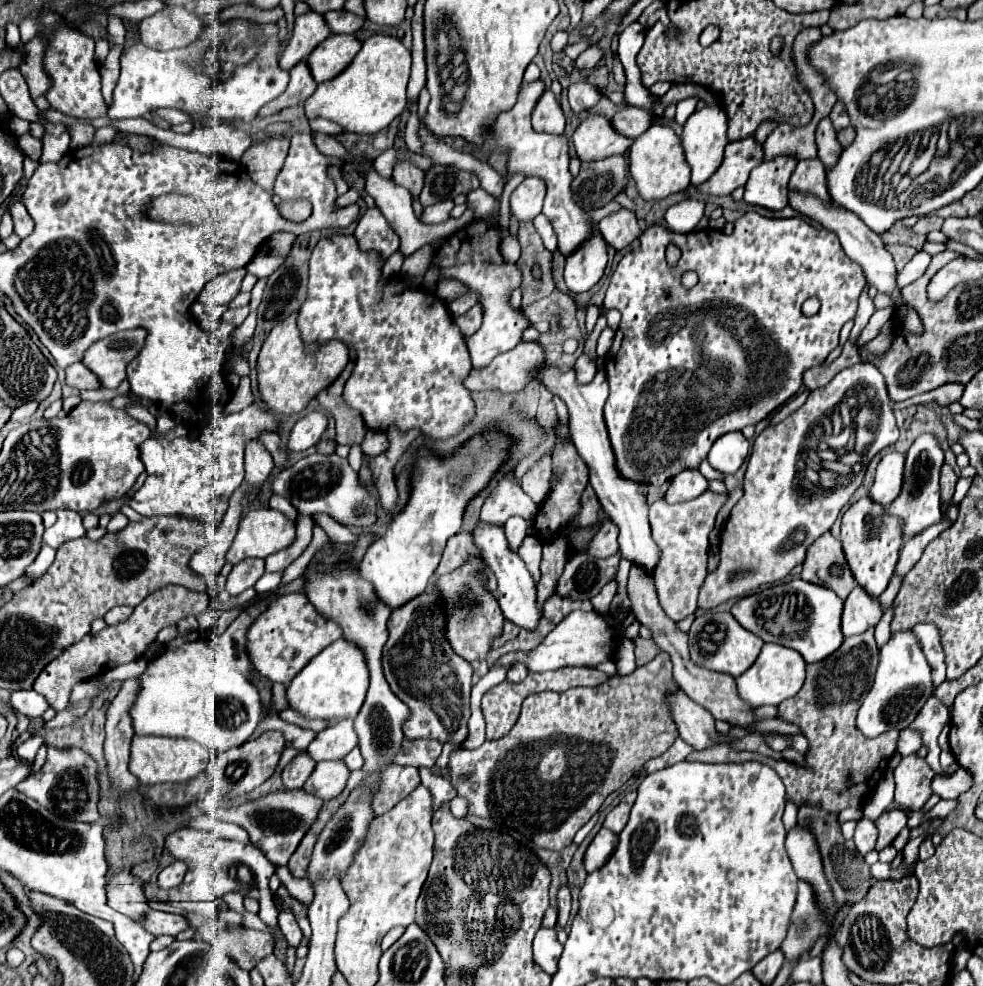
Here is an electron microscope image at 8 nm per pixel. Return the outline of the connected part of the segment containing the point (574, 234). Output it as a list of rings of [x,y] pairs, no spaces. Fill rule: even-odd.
[[[538,78],[534,82],[524,82],[522,90],[518,94],[518,100],[514,104],[514,108],[500,112],[498,118],[494,120],[494,124],[490,124],[484,130],[484,142],[478,150],[472,150],[472,156],[476,156],[478,160],[488,162],[490,154],[496,148],[506,150],[506,172],[502,174],[502,182],[506,184],[514,174],[524,174],[526,178],[540,178],[546,182],[546,200],[544,200],[544,216],[552,222],[554,232],[558,236],[558,248],[560,252],[566,256],[570,254],[580,242],[582,238],[586,238],[590,234],[590,230],[596,226],[582,208],[578,208],[572,200],[570,194],[570,182],[572,182],[572,174],[568,172],[568,140],[564,136],[556,136],[556,134],[544,134],[544,132],[536,132],[530,124],[532,112],[538,104],[538,98],[548,90],[548,84]]]

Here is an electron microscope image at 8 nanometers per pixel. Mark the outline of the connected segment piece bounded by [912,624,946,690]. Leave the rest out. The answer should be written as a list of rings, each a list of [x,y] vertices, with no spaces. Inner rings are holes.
[[[920,624],[912,628],[916,640],[920,642],[920,648],[932,668],[932,690],[936,690],[946,680],[946,664],[944,664],[944,652],[940,646],[940,636],[934,626]]]

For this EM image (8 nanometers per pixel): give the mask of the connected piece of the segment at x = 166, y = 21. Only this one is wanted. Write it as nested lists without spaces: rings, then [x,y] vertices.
[[[166,6],[138,24],[140,42],[152,50],[188,46],[202,32],[204,22],[184,6]]]

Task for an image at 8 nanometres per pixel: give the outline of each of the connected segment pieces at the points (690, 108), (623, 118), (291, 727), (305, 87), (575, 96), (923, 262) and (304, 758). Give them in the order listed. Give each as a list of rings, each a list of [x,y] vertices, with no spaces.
[[[694,98],[678,102],[678,106],[676,106],[676,122],[678,124],[684,125],[686,118],[688,118],[688,116],[694,112],[694,108],[696,108],[696,102],[698,102],[698,100],[694,100]]]
[[[626,106],[620,112],[616,112],[612,118],[612,128],[618,134],[624,134],[626,138],[636,138],[640,136],[644,130],[648,130],[650,122],[652,122],[652,114],[648,108],[634,108],[634,106]]]
[[[270,718],[268,722],[260,722],[254,736],[256,738],[258,734],[266,732],[266,730],[278,730],[284,734],[284,740],[286,740],[286,746],[288,748],[298,748],[298,750],[306,750],[308,744],[312,742],[312,738],[316,736],[312,730],[306,730],[306,728],[300,728],[296,724],[290,724],[290,722],[284,722],[280,718]]]
[[[298,62],[290,70],[290,82],[288,82],[288,88],[284,90],[284,94],[276,102],[264,106],[260,110],[260,116],[268,118],[268,116],[272,116],[272,114],[276,114],[276,112],[280,112],[284,108],[296,106],[296,104],[304,102],[308,96],[312,96],[314,90],[316,90],[316,82],[314,82],[314,78],[312,78],[312,74],[308,70],[308,64]]]
[[[576,82],[576,84],[570,84],[568,88],[568,100],[576,114],[580,114],[582,110],[594,108],[600,102],[600,98],[602,98],[602,92],[598,90],[596,84],[590,84],[590,82]]]
[[[924,250],[916,252],[916,256],[898,272],[898,286],[904,288],[906,284],[920,278],[924,274],[924,270],[928,268],[928,264],[930,264],[930,254],[926,254]]]
[[[300,752],[296,754],[290,764],[286,764],[286,768],[282,770],[282,782],[284,782],[284,788],[292,790],[292,788],[302,788],[302,784],[308,780],[308,776],[312,774],[316,762],[306,754],[306,752]]]

